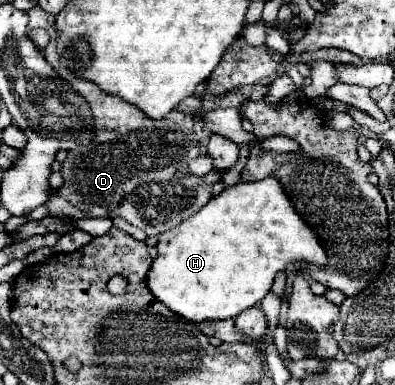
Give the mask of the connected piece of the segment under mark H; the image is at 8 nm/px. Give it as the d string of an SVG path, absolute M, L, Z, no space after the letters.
M264 178L260 182L236 184L214 196L200 212L180 222L180 226L164 232L156 244L156 258L148 270L146 286L154 298L174 314L188 322L206 320L228 320L244 312L246 308L258 306L260 300L270 292L274 276L286 268L288 262L314 262L324 264L328 258L320 246L312 228L298 216L290 198L284 194L276 178Z

